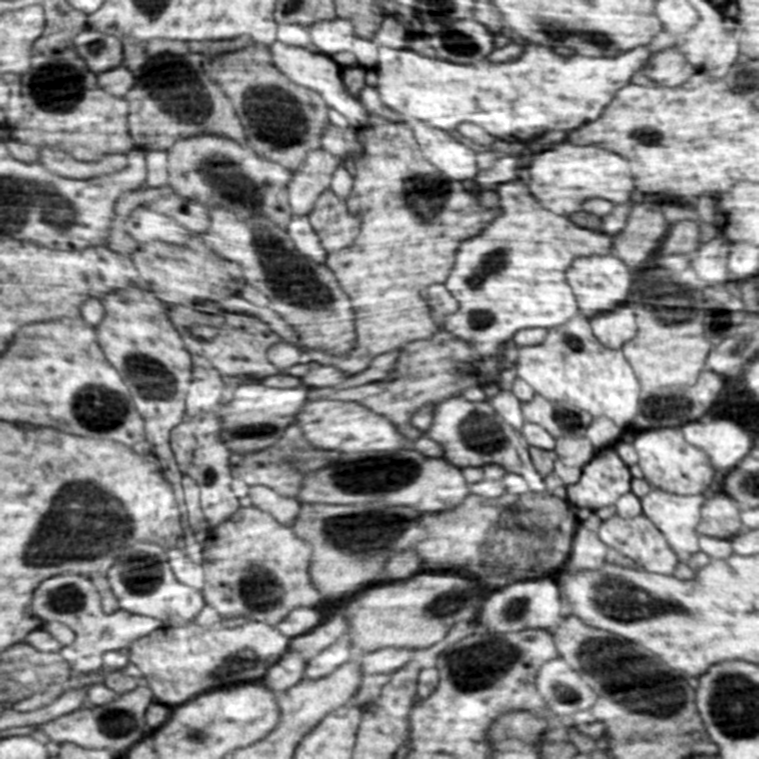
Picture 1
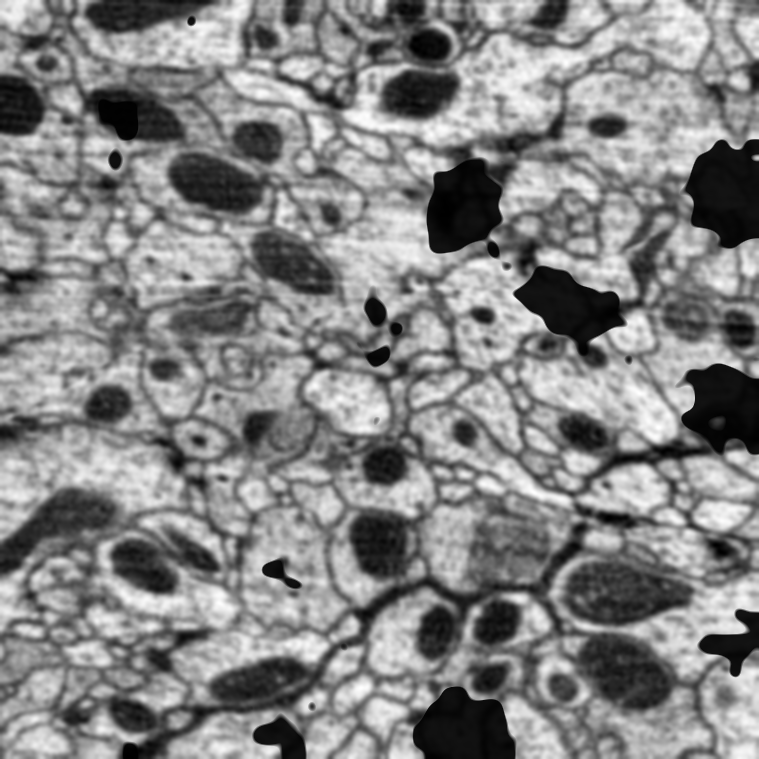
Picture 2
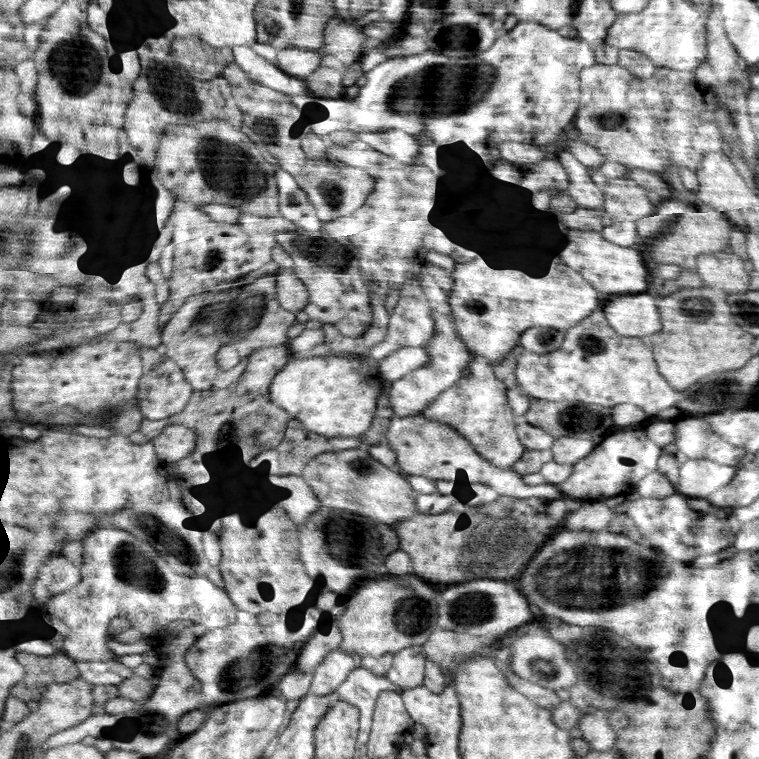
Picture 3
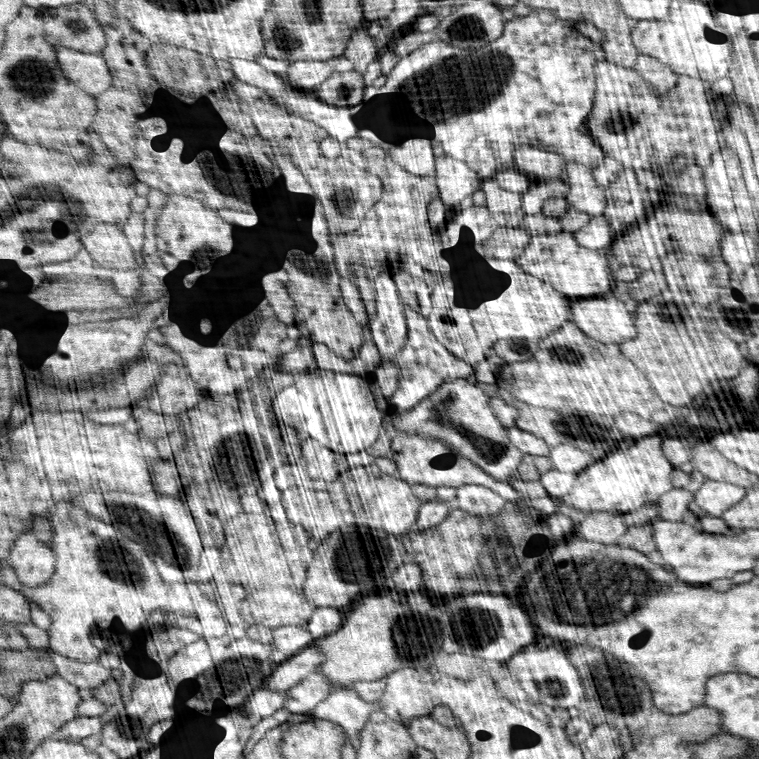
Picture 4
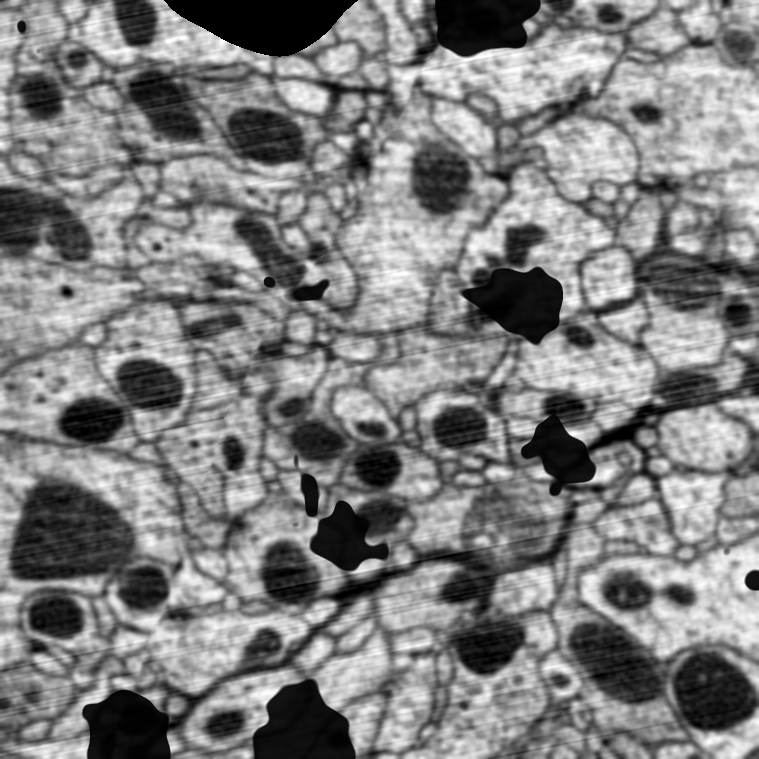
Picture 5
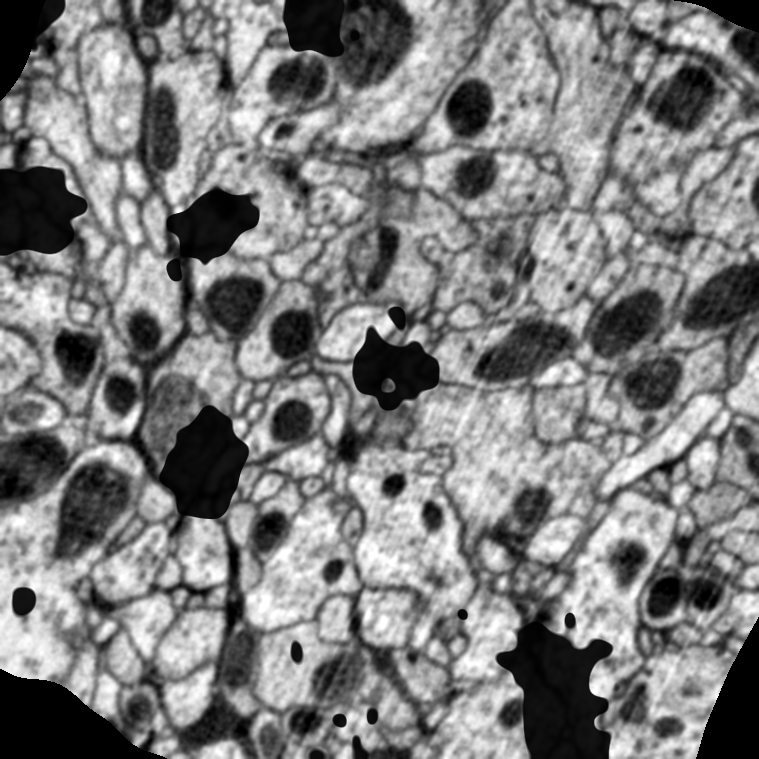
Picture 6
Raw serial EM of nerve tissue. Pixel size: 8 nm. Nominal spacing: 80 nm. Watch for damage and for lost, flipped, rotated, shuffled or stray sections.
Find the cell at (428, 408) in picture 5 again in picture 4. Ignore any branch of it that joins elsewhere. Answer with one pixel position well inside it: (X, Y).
(422, 460)

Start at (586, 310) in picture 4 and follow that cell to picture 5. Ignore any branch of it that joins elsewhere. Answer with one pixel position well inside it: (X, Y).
(626, 324)

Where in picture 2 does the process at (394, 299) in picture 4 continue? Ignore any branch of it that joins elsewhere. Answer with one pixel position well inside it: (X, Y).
(426, 332)

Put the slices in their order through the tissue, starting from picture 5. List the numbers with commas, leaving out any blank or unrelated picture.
5, 1, 6, 2, 3, 4

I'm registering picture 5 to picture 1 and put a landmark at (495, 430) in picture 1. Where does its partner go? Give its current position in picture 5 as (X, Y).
(472, 425)

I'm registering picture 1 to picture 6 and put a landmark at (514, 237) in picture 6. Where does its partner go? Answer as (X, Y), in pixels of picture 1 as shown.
(186, 325)

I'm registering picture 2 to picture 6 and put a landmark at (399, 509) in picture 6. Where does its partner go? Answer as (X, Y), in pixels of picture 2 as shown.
(506, 305)

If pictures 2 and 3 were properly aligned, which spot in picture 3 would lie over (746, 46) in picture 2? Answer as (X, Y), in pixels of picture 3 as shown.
(739, 42)

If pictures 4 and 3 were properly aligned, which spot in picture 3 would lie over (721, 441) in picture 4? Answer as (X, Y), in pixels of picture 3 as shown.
(714, 421)

